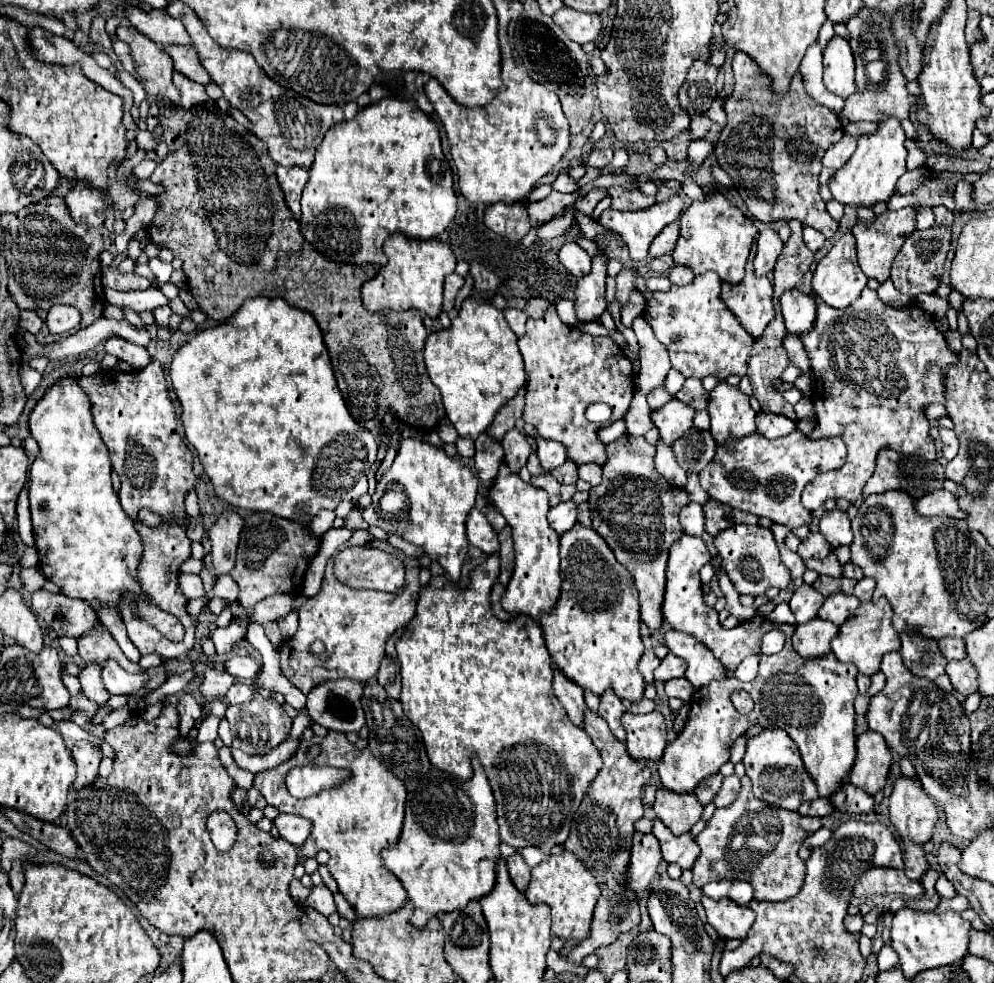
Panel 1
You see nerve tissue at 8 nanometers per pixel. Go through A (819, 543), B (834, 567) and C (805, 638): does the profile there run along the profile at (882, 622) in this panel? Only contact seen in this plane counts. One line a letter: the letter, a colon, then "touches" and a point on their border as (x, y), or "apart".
A: apart
B: apart
C: touches (833, 638)

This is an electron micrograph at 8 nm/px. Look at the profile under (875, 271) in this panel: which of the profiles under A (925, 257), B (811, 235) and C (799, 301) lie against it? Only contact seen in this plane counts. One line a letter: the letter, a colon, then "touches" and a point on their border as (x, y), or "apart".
A: touches (898, 252)
B: apart
C: apart

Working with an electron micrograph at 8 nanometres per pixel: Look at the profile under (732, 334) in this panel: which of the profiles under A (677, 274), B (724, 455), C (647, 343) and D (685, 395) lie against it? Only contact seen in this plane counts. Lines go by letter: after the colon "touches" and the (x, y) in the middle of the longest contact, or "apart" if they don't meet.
A: touches (684, 284)
B: apart
C: touches (659, 341)
D: touches (694, 377)

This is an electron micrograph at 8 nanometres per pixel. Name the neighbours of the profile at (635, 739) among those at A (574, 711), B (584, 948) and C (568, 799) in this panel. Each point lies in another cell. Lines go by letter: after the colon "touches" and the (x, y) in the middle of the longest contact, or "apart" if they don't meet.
A: apart
B: touches (633, 756)
C: apart

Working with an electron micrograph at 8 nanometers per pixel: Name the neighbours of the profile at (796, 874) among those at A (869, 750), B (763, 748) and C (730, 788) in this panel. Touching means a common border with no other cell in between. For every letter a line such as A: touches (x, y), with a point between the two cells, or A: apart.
A: apart
B: touches (763, 800)
C: touches (734, 799)

